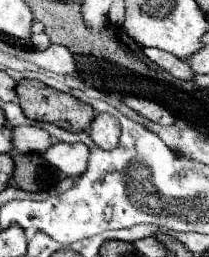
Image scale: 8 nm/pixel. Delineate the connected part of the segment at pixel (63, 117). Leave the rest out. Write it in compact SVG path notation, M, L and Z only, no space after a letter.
M24 79L16 87L20 107L28 119L48 121L72 133L86 131L94 119L94 109L76 97L46 87L40 81Z

